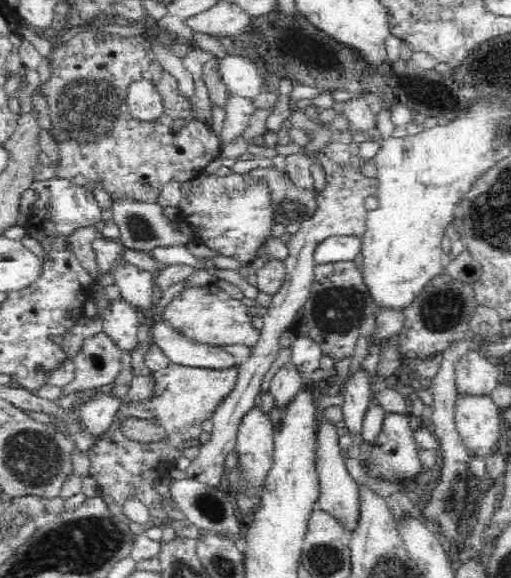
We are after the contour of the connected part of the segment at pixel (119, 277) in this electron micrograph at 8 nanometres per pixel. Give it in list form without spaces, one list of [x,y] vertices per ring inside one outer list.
[[[120,260],[116,269],[113,269],[115,285],[121,291],[121,298],[153,318],[149,312],[157,302],[155,274],[143,271],[125,260]]]

